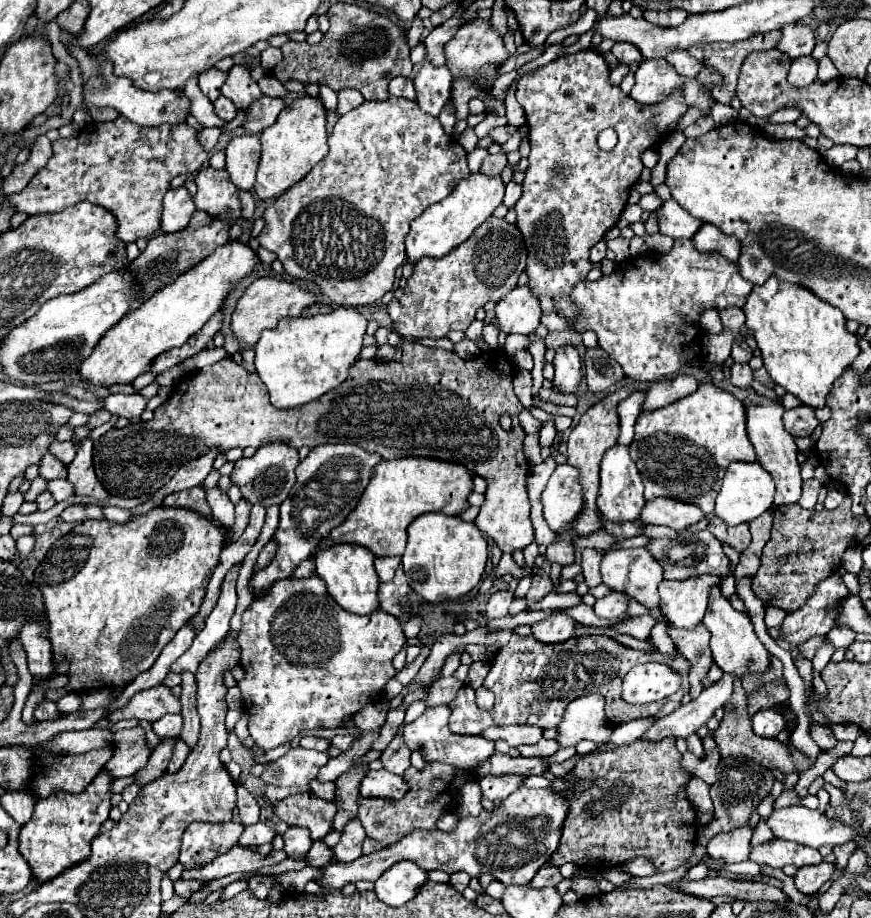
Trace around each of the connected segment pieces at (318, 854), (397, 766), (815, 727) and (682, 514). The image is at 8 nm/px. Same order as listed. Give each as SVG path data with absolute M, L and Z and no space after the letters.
M314 841L310 853L308 853L308 863L314 867L324 867L332 859L332 849L328 849L322 841Z
M398 733L398 735L390 741L390 745L382 751L382 757L380 757L380 759L382 759L382 763L384 763L384 769L402 775L402 773L410 767L410 753L412 753L412 751L406 747L402 733Z
M818 723L810 725L810 737L820 745L820 749L832 749L836 745L836 737L834 737L832 729L818 725Z
M656 497L654 501L646 501L640 519L642 523L650 523L650 525L668 525L676 531L682 531L684 527L700 521L704 517L702 509L698 509L696 505L690 503L682 503L682 501L674 501L674 499L660 499Z

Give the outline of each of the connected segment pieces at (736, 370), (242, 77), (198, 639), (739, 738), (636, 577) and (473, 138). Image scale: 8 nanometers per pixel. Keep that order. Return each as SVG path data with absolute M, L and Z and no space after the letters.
M734 363L730 367L730 383L734 387L746 389L746 387L750 387L752 381L754 381L754 375L752 375L752 369L748 363Z
M234 65L228 71L228 79L222 85L222 95L232 99L232 103L238 109L244 109L252 105L258 97L262 97L262 91L258 83L250 77L250 71L246 65Z
M242 563L234 565L234 569L230 569L230 573L226 573L226 579L222 583L222 593L220 593L220 599L218 599L212 615L206 619L204 629L194 637L192 647L178 661L174 661L174 665L172 665L174 673L182 673L184 669L196 673L200 661L230 631L230 619L236 609L236 577L238 577L240 567L242 567Z
M736 677L734 679L734 693L730 697L730 703L724 707L728 709L730 705L734 705L736 711L726 711L724 719L722 719L722 725L714 731L714 739L718 743L718 749L720 749L720 755L722 757L746 757L746 759L752 759L768 769L780 769L784 773L798 773L798 767L794 765L794 759L792 759L792 753L788 751L788 745L780 743L778 739L764 739L764 737L758 737L754 735L752 731L752 721L750 717L746 715L746 691L742 687L741 679Z
M640 547L640 549L618 549L618 551L610 551L602 557L602 563L600 563L600 573L602 573L602 583L608 585L610 589L614 591L624 591L626 595L634 597L636 601L640 601L646 609L650 609L650 615L652 619L656 621L656 625L652 627L652 639L654 639L654 645L658 645L666 655L672 653L674 655L674 643L670 641L670 635L666 633L668 625L666 621L662 619L662 613L660 613L660 605L658 605L658 583L662 581L662 565L654 559L654 555L646 549L646 547Z
M471 128L465 129L464 132L457 138L457 142L467 151L471 152L477 147L478 137Z

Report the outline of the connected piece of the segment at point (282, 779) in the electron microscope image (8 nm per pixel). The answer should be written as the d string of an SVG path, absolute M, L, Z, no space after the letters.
M296 747L296 749L290 749L278 761L272 761L260 777L266 783L282 785L282 787L308 785L308 781L314 779L318 775L320 767L324 767L326 763L328 763L326 753Z

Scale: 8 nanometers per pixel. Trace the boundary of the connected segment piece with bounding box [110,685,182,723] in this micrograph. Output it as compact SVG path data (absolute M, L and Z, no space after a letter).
M160 685L150 691L136 693L136 697L132 697L124 709L110 713L110 719L112 721L138 719L138 721L154 723L168 713L180 713L180 711L182 711L180 699L166 685Z

